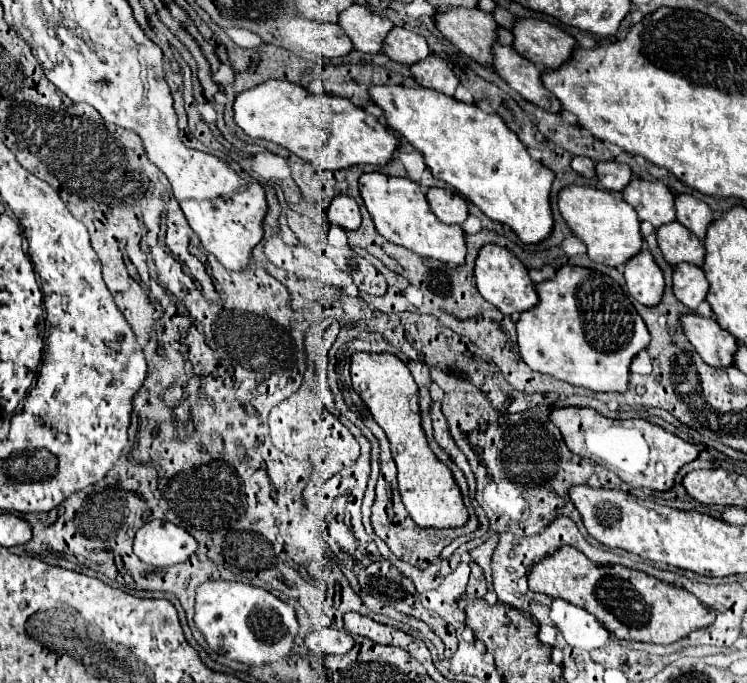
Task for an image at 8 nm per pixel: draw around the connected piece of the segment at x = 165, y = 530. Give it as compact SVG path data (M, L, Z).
M158 520L144 524L134 538L134 554L154 568L168 568L186 562L196 546L196 540L184 528Z

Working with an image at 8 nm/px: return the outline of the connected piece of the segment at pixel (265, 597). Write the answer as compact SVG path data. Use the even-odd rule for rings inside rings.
M242 582L202 584L196 590L194 624L214 652L246 666L266 666L290 656L298 636L298 620L292 606L262 588Z

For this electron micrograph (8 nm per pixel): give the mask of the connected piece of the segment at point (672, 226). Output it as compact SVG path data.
M670 222L666 226L660 226L656 230L656 240L662 250L664 260L670 266L676 266L680 262L702 266L704 254L706 254L704 244L680 222Z

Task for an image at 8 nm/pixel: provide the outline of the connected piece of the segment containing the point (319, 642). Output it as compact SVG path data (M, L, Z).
M322 628L312 632L304 638L304 644L314 652L322 656L344 656L354 648L354 638L348 632L340 632L334 628Z

